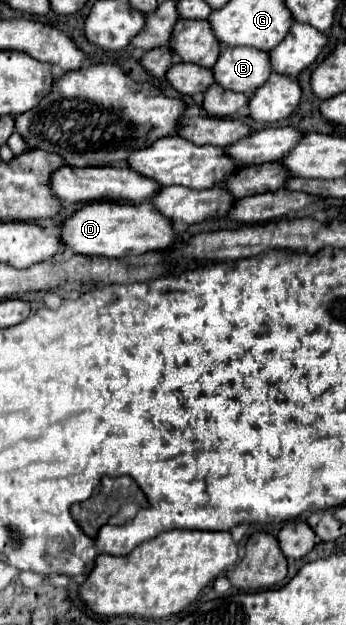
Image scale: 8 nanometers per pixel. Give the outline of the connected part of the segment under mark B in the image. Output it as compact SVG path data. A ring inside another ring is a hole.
M224 48L218 56L218 62L212 66L214 82L230 92L242 92L250 96L258 86L262 86L270 76L270 60L266 52L258 52L256 48Z

